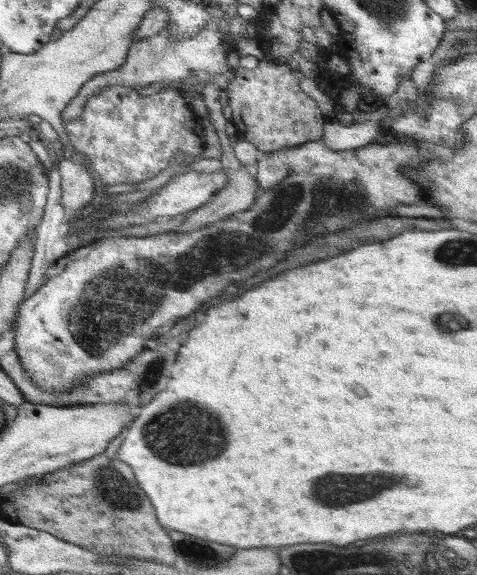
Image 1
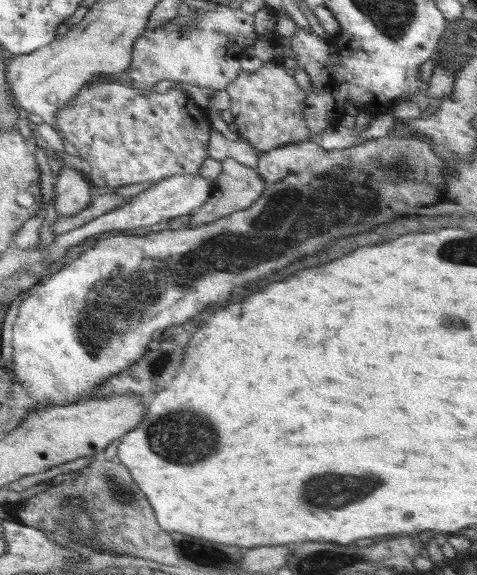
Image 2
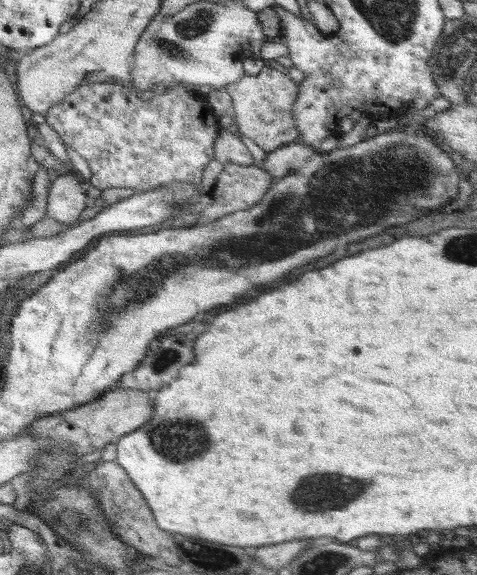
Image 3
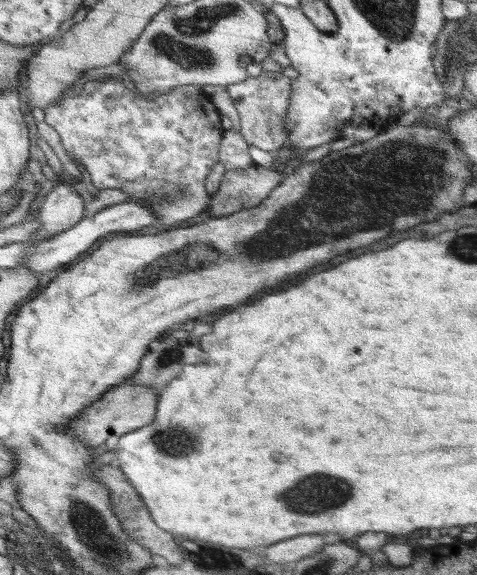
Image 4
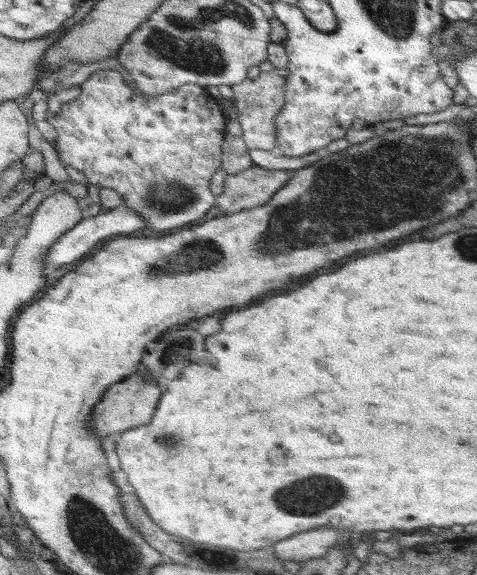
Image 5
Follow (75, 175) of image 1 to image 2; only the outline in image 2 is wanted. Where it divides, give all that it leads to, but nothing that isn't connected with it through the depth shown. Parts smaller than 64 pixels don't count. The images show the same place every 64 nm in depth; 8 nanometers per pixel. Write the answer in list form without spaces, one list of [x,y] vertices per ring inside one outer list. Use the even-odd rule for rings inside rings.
[[[62,167],[54,185],[54,208],[59,218],[71,217],[85,209],[92,201],[93,186],[83,172],[74,167]]]

